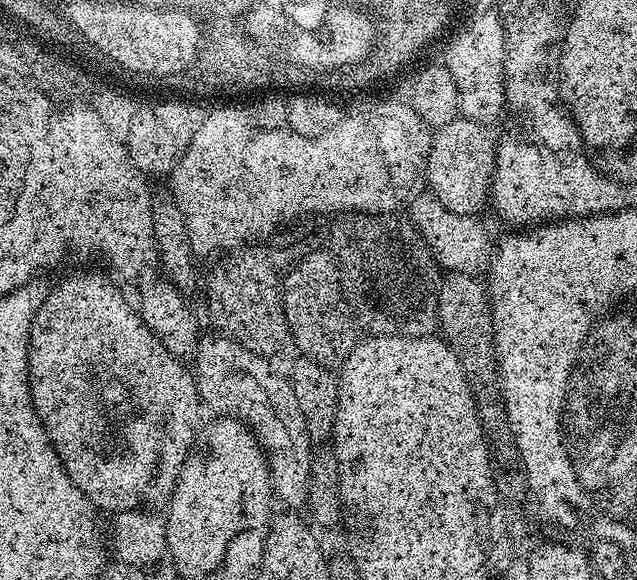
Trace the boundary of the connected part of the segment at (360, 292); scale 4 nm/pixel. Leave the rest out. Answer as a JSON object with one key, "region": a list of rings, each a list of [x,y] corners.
{"region":[[[343,212],[330,223],[329,226],[329,253],[339,265],[339,282],[343,286],[343,297],[347,299],[347,306],[351,314],[355,317],[356,323],[360,327],[367,329],[366,333],[371,336],[382,336],[384,334],[395,334],[401,338],[429,338],[439,330],[439,309],[437,308],[437,296],[439,295],[439,279],[441,277],[441,267],[436,262],[429,244],[421,236],[421,232],[412,224],[410,217],[403,216],[395,212],[386,214],[360,214],[358,212]]]}

